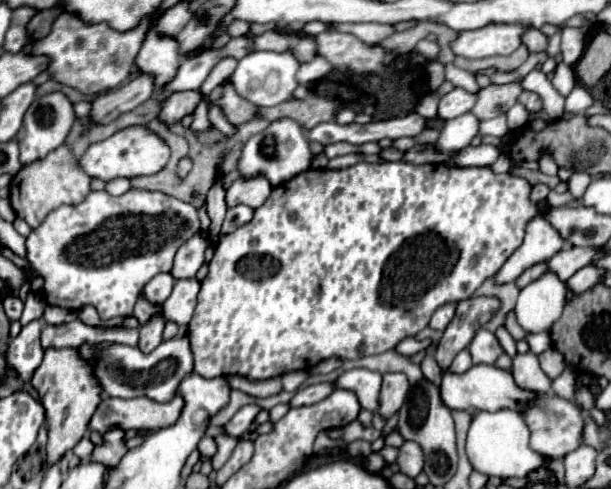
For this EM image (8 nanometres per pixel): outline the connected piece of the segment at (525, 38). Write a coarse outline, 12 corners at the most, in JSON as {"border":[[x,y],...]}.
{"border":[[526,28],[522,44],[530,54],[544,52],[550,36],[538,28]]}

